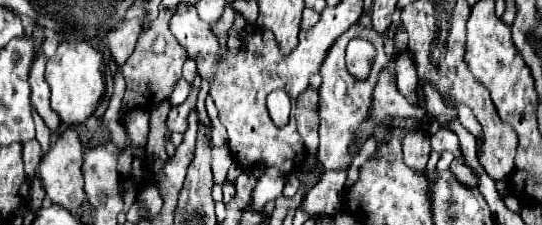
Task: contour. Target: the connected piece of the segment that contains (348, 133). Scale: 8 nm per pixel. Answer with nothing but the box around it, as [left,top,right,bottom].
[318,26,390,170]

